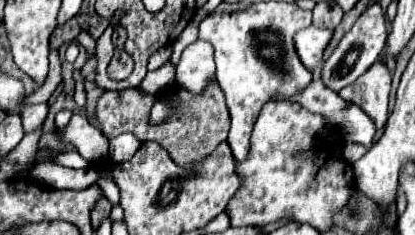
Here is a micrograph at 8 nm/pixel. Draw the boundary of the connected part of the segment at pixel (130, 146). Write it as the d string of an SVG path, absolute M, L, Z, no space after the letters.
M121 133L109 141L109 159L113 163L129 161L135 155L135 151L139 149L139 145L141 145L141 141L133 133Z

